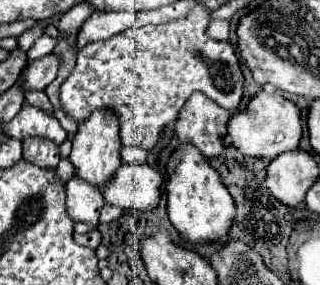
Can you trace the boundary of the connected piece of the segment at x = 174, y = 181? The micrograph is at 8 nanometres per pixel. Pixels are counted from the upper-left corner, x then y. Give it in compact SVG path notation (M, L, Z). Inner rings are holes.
M183 143L177 147L167 163L167 213L173 227L181 233L183 239L191 243L205 243L205 241L221 241L229 225L235 217L235 205L221 183L219 173L205 161L201 151L193 147L193 143Z

